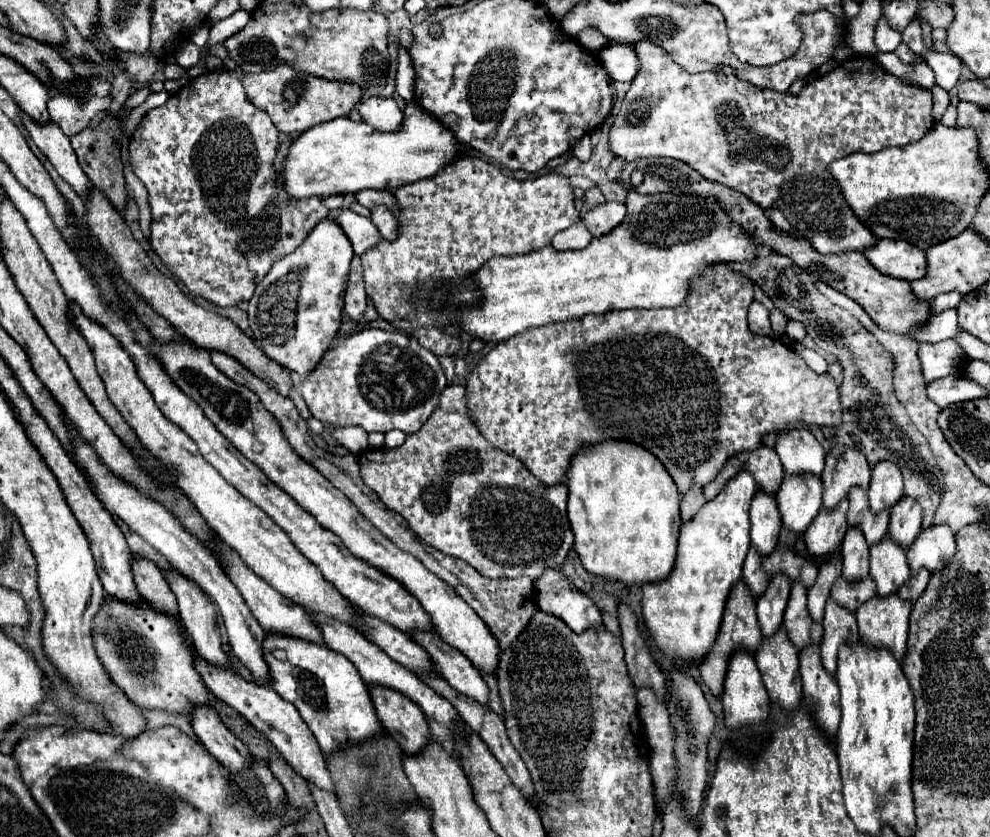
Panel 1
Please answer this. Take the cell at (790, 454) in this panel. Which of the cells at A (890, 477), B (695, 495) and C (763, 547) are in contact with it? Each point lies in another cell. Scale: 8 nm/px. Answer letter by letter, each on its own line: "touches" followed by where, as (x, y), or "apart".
A: apart
B: apart
C: apart

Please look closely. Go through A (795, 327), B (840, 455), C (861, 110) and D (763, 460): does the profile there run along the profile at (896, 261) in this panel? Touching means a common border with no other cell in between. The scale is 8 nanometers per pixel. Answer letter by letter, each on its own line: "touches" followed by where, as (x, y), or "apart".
A: apart
B: apart
C: touches (871, 244)
D: apart

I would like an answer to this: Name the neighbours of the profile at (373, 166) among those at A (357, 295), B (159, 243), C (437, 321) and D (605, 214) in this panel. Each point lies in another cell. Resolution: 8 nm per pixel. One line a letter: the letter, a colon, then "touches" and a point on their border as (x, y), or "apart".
A: apart
B: touches (291, 196)
C: touches (426, 177)
D: apart

